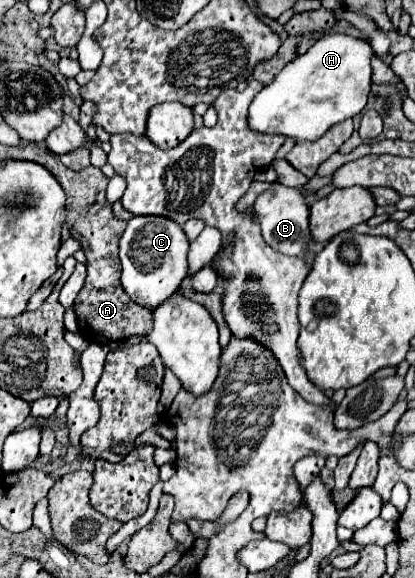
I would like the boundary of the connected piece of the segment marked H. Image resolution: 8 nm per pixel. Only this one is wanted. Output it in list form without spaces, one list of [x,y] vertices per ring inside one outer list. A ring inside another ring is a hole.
[[[327,33],[321,37],[305,55],[295,57],[283,71],[273,79],[271,85],[265,85],[249,105],[249,129],[257,133],[273,133],[291,137],[295,143],[299,141],[317,141],[323,137],[333,125],[353,119],[367,105],[369,89],[371,89],[371,61],[373,49],[367,41],[353,39],[343,33]]]

